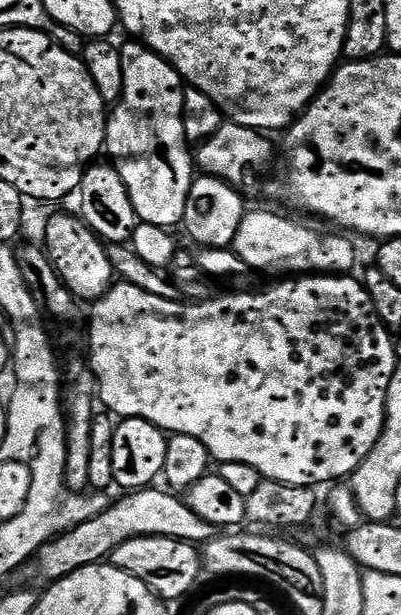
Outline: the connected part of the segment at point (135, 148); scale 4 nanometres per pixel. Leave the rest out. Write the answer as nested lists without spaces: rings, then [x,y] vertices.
[[[139,42],[128,43],[120,48],[122,95],[107,113],[104,147],[126,182],[137,221],[172,230],[184,219],[194,179],[194,156],[184,133],[186,85],[166,58]]]

